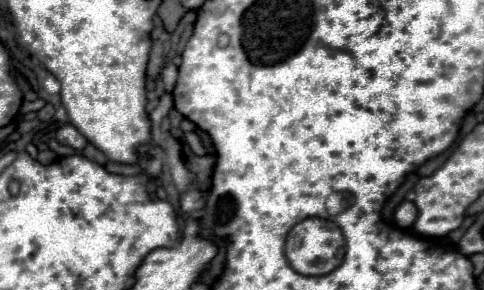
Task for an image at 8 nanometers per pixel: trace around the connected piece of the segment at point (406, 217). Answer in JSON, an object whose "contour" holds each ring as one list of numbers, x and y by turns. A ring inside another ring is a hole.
{"contour":[[404,200,404,202,396,208,396,212,394,212,396,224,398,224,400,228,410,228,410,226,414,224,416,216,418,216,416,206,414,206,414,202,408,202,408,200]]}

